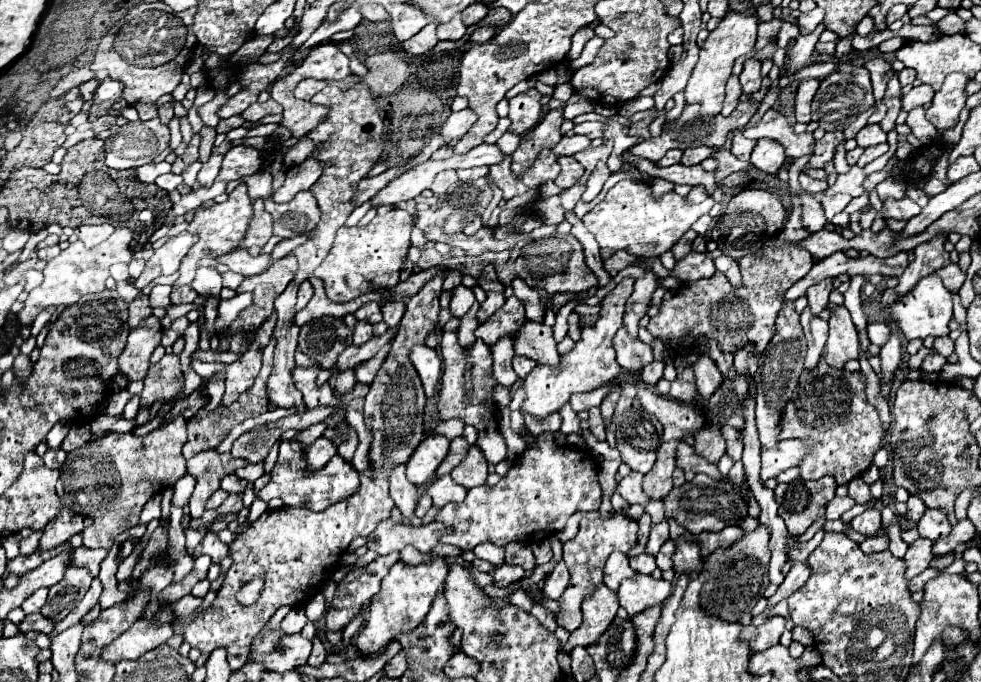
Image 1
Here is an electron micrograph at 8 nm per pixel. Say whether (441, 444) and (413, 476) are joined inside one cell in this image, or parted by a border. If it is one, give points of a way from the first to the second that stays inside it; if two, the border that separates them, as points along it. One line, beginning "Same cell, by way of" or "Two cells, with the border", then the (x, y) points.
Same cell, by way of (427, 458)

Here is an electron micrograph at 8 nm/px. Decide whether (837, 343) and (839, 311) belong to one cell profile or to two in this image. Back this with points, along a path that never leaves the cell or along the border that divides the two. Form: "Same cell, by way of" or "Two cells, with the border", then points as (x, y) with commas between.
Same cell, by way of (840, 327)

